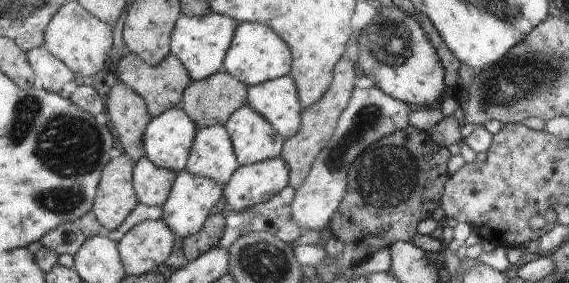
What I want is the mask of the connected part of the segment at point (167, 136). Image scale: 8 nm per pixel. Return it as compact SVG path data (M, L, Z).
M179 105L153 118L145 128L145 156L158 168L179 173L186 168L197 128Z

